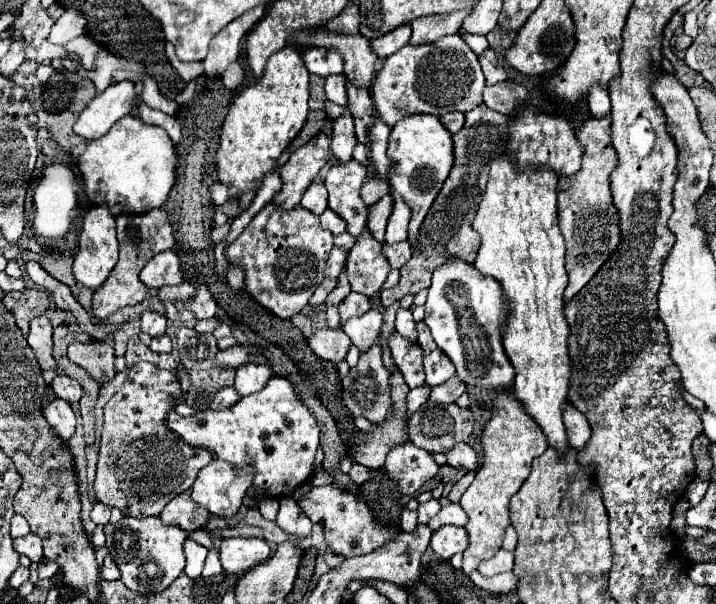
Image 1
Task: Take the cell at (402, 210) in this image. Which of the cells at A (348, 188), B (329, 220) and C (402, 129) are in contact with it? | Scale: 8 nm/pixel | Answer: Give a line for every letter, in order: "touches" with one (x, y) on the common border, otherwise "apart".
A: apart
B: apart
C: touches (408, 207)

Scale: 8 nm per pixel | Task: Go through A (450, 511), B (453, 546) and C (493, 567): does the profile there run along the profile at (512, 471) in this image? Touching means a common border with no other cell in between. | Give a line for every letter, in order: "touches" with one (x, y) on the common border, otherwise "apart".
A: touches (465, 512)
B: touches (468, 539)
C: touches (487, 558)

